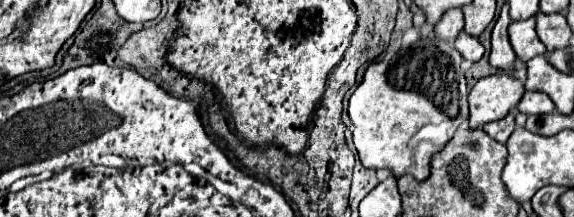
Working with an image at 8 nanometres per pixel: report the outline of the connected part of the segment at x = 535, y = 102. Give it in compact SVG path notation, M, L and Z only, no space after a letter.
M525 92L517 108L523 114L549 114L555 110L555 104L545 92Z

